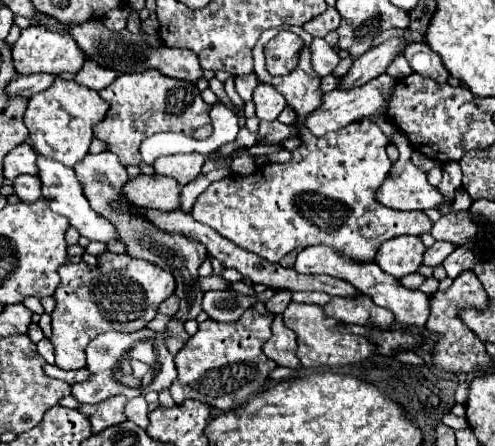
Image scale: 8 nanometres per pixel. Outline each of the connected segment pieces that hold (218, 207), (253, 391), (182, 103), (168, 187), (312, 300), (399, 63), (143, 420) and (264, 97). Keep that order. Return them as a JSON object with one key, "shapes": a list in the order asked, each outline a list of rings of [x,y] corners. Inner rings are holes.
{"shapes":[[[[365,117],[340,130],[338,134],[326,134],[320,138],[312,136],[308,130],[300,136],[302,146],[294,150],[294,160],[284,164],[266,164],[260,166],[250,176],[230,174],[218,182],[212,182],[196,200],[192,208],[194,220],[214,228],[220,236],[232,240],[236,246],[254,252],[270,262],[278,262],[282,256],[296,248],[305,248],[312,244],[330,246],[348,260],[356,262],[374,262],[378,248],[396,236],[412,234],[420,236],[432,230],[432,222],[424,212],[398,212],[386,208],[374,200],[378,188],[388,176],[392,162],[386,156],[388,138],[380,128]]],[[[249,308],[240,320],[234,320],[234,324],[222,324],[210,318],[200,322],[198,332],[190,336],[186,346],[174,358],[178,368],[178,378],[170,386],[174,402],[182,404],[184,400],[194,398],[226,412],[240,408],[250,396],[260,394],[270,380],[270,372],[278,368],[262,352],[262,344],[272,336],[273,319],[273,316],[264,316]]],[[[154,68],[118,76],[114,84],[100,90],[100,96],[110,104],[110,108],[104,120],[94,126],[94,136],[104,140],[108,150],[114,152],[124,166],[140,164],[140,142],[156,132],[180,132],[192,138],[206,138],[212,134],[208,116],[210,106],[202,100],[200,90],[192,82],[162,76],[162,72]]],[[[138,174],[122,186],[122,196],[142,208],[176,210],[180,206],[180,186],[176,180],[162,174]]],[[[292,292],[292,302],[324,306],[326,302],[330,302],[330,296],[326,292]]],[[[396,56],[396,58],[390,62],[390,66],[386,68],[386,74],[392,76],[394,80],[400,80],[400,78],[406,78],[408,74],[412,74],[412,68],[410,68],[410,64],[406,62],[404,56]]],[[[136,396],[126,402],[126,416],[142,428],[148,426],[148,402],[144,400],[144,396]]],[[[258,84],[254,90],[254,104],[258,120],[276,120],[278,114],[284,110],[286,100],[278,94],[270,84]]]]}

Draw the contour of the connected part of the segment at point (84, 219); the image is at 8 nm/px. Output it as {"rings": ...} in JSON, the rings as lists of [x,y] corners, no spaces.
{"rings":[[[38,156],[38,170],[40,170],[40,180],[42,180],[42,196],[50,202],[50,208],[62,216],[66,216],[70,220],[70,224],[88,240],[98,240],[98,242],[120,242],[118,230],[114,228],[114,224],[110,224],[110,220],[106,220],[104,216],[98,216],[98,212],[94,212],[82,192],[80,182],[74,176],[74,170],[56,162],[56,160],[48,160],[44,156]]]}

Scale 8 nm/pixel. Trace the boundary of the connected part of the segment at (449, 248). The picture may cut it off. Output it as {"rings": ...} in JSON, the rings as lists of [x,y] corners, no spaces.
{"rings":[[[434,242],[434,246],[424,252],[424,260],[422,260],[422,262],[424,262],[426,266],[438,266],[438,264],[442,264],[444,258],[446,258],[448,254],[452,254],[456,248],[458,248],[458,246],[456,246],[456,244],[450,244],[450,242]]]}

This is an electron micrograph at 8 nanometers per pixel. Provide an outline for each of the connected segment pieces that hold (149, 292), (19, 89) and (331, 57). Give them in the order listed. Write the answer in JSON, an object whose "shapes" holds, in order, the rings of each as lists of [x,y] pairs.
{"shapes":[[[[106,252],[102,256],[98,256],[98,264],[90,266],[86,262],[66,262],[60,270],[60,286],[54,292],[54,300],[56,300],[56,308],[52,312],[52,336],[50,342],[54,346],[54,356],[56,356],[56,364],[64,370],[78,370],[82,366],[86,366],[86,346],[90,340],[94,340],[98,334],[108,332],[108,330],[116,330],[116,332],[136,332],[140,328],[144,328],[156,314],[158,314],[158,306],[162,300],[166,300],[172,292],[174,292],[174,278],[170,276],[170,272],[158,268],[156,264],[150,264],[146,260],[138,260],[132,256],[124,256],[124,254],[114,254],[114,252]]],[[[34,74],[34,76],[16,76],[8,86],[6,92],[8,96],[24,96],[24,98],[32,98],[34,94],[46,90],[48,86],[54,84],[58,76],[50,76],[50,74]]],[[[322,38],[312,40],[310,56],[312,56],[310,64],[312,64],[312,68],[316,70],[318,76],[328,76],[336,68],[336,64],[340,62],[338,52],[334,48],[330,48]]]]}

